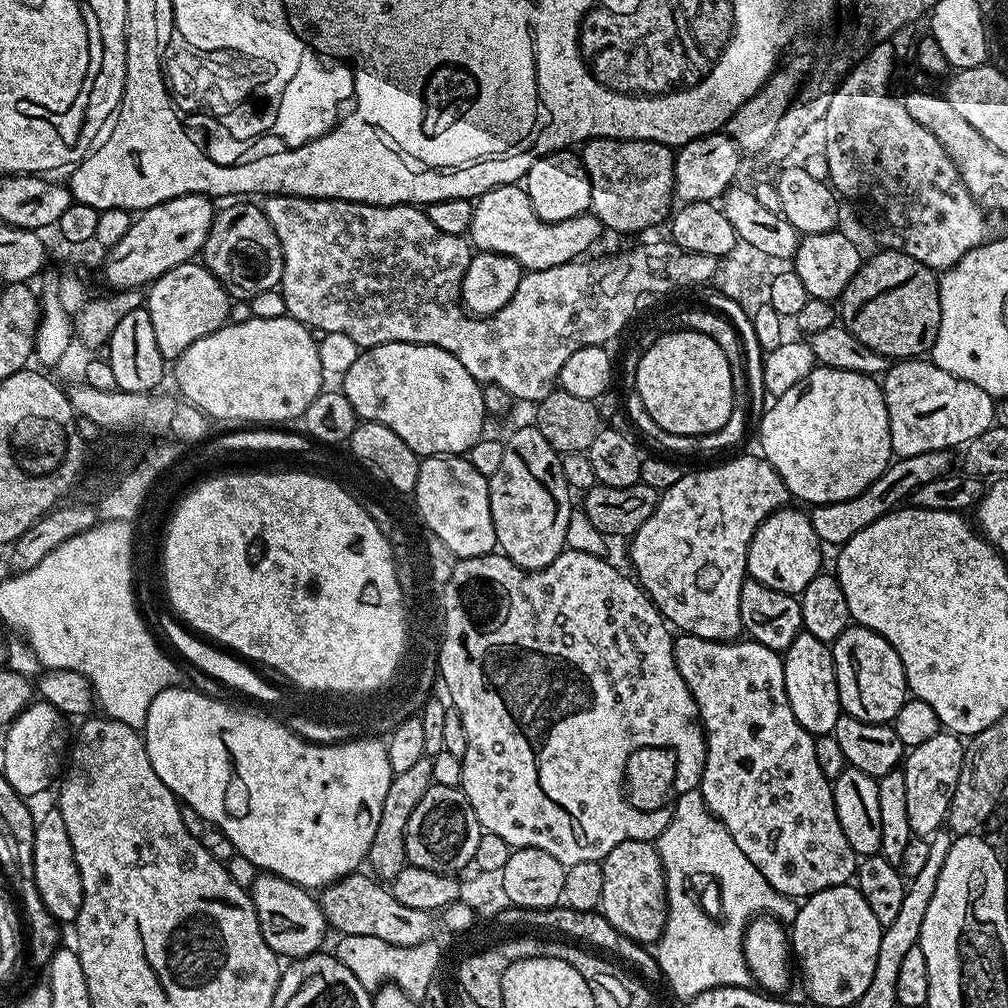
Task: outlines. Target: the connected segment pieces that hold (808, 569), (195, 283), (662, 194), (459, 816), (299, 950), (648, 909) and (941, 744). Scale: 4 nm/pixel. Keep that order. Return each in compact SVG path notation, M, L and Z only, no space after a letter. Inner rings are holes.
M793 506L773 510L760 525L748 543L747 575L779 592L799 594L805 586L821 575L820 548L822 541L812 525L807 511L799 512Z
M203 263L179 264L152 281L146 292L147 310L146 320L154 326L160 353L166 358L176 358L195 340L224 327L230 316L230 293Z
M593 138L583 145L582 163L588 174L588 181L592 183L591 215L599 218L605 229L613 228L616 232L640 232L660 219L667 217L668 196L673 195L672 171L676 157L673 149L666 144L659 144L653 140L605 140Z
M433 784L414 806L404 835L404 854L413 868L425 868L435 872L459 873L459 868L471 865L476 858L482 829L464 789Z
M264 872L256 881L250 884L252 905L258 918L258 926L262 930L262 938L266 938L266 946L274 950L277 957L299 958L309 956L312 952L321 951L326 933L326 921L320 901L311 896L305 885L295 884L273 872Z
M627 840L602 862L604 881L599 911L622 934L639 944L652 946L663 936L668 920L668 902L664 883L664 867L655 843L647 840Z
M941 730L922 742L922 746L911 749L902 761L906 782L906 815L910 818L913 837L928 838L945 827L951 796L962 773L965 741L950 731Z

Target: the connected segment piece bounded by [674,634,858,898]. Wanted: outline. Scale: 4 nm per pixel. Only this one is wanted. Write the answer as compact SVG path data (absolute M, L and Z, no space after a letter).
M687 634L675 637L674 651L676 665L694 698L696 709L700 711L700 722L706 733L704 737L704 769L700 775L698 791L702 794L712 815L723 822L726 830L730 830L730 838L734 838L734 842L738 842L742 854L746 854L746 858L750 858L750 862L754 862L754 866L758 866L758 870L762 870L762 878L766 878L766 882L770 882L770 886L774 886L774 890L778 890L784 896L807 898L815 892L849 883L857 875L858 857L856 851L850 846L850 842L846 842L846 834L842 834L842 826L838 822L838 814L832 797L832 784L826 778L826 774L822 774L822 769L818 767L818 757L814 754L816 741L812 733L804 729L794 718L794 710L790 710L781 653L770 650L751 638L707 640L701 636Z

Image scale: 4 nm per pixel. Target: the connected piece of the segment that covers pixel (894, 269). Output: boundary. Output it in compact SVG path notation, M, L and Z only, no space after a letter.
M880 250L877 256L872 256L861 263L860 268L850 278L844 287L844 295L838 300L838 316L843 327L852 332L862 346L887 356L889 361L920 358L931 353L934 342L938 338L940 325L940 282L937 273L928 265L918 262L905 252L895 250Z

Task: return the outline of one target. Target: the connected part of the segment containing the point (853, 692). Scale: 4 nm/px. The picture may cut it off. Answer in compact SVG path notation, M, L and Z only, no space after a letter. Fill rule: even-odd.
M850 626L837 640L831 641L830 647L836 667L841 709L847 715L871 724L895 721L909 690L904 667L894 646L890 646L890 642L874 630Z

